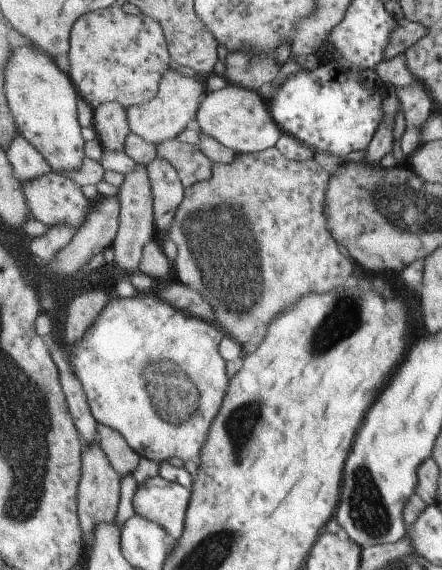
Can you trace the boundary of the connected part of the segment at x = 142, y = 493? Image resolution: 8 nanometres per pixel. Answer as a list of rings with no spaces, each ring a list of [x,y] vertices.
[[[155,476],[135,491],[134,511],[147,520],[155,520],[171,537],[180,540],[185,534],[192,496],[189,488]]]

